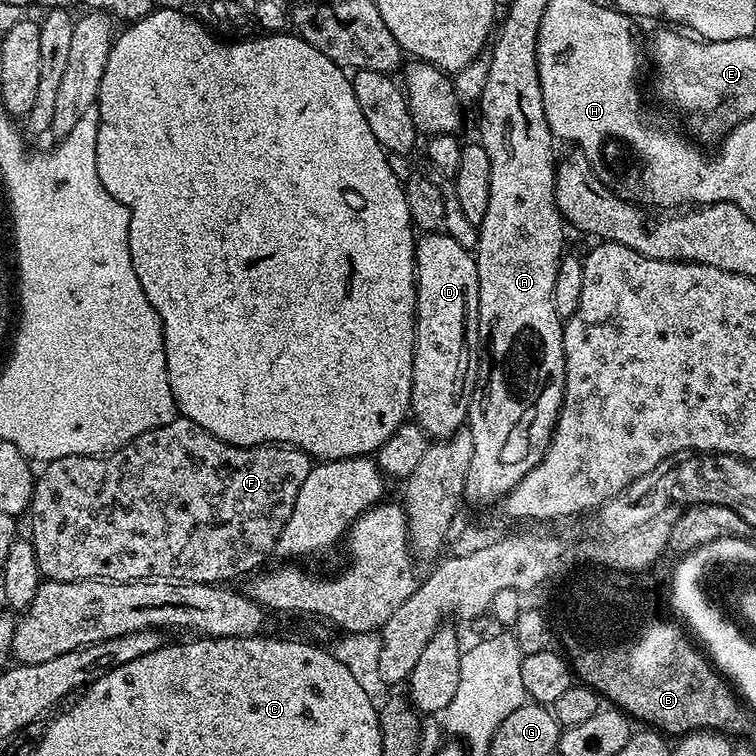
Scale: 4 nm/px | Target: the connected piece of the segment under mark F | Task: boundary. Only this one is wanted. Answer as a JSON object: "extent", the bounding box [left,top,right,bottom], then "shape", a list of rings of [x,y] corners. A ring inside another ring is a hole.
{"extent":[32,418,314,585],"shape":[[[183,418],[170,421],[166,426],[158,426],[129,444],[117,448],[103,456],[67,456],[47,461],[44,468],[39,469],[32,486],[32,543],[33,554],[41,577],[48,580],[111,580],[127,582],[130,580],[171,580],[186,584],[219,585],[221,582],[234,582],[239,576],[247,577],[261,567],[260,563],[276,551],[276,543],[294,510],[294,502],[298,502],[298,490],[302,490],[302,482],[306,482],[306,474],[314,467],[313,457],[307,456],[299,448],[289,448],[286,444],[259,444],[256,448],[243,448],[222,442],[214,438],[202,426]]]}

